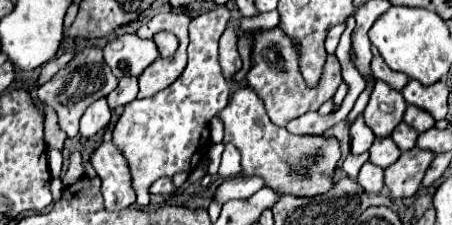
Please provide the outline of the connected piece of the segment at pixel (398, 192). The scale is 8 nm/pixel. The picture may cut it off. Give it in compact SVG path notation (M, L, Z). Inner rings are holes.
M412 147L410 151L404 151L396 163L384 169L384 185L390 191L394 199L412 197L424 177L424 171L432 163L434 153L424 151L418 147Z

